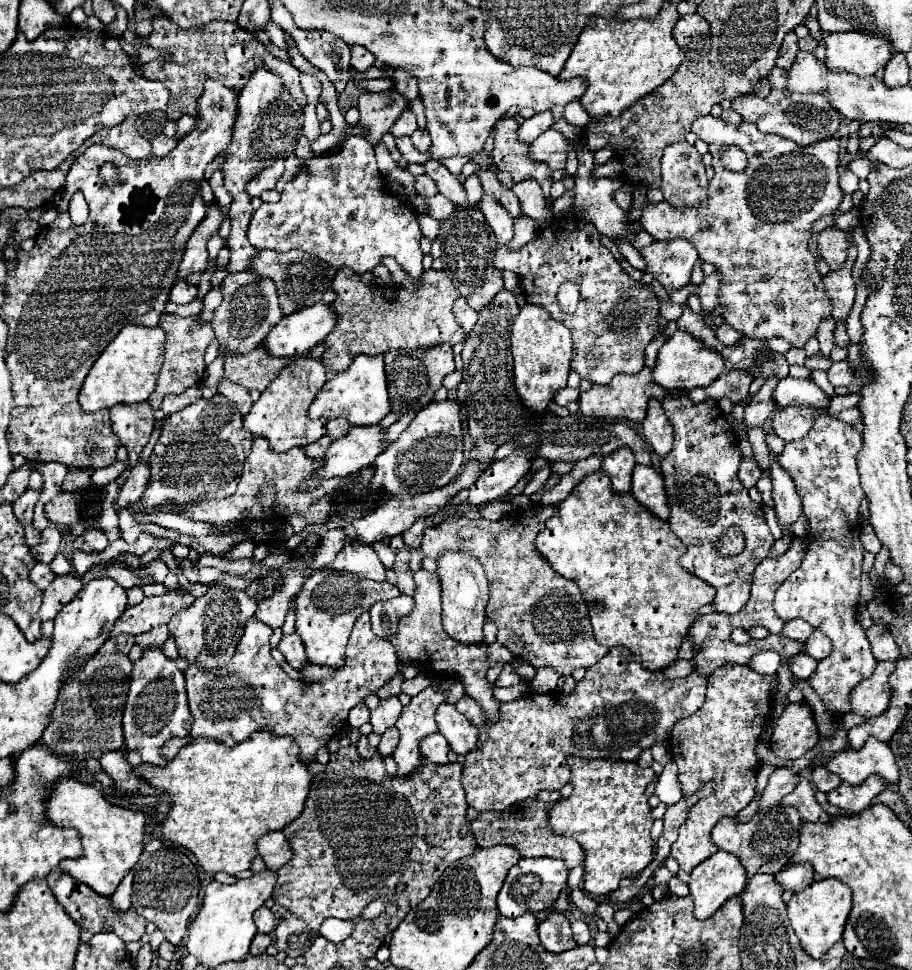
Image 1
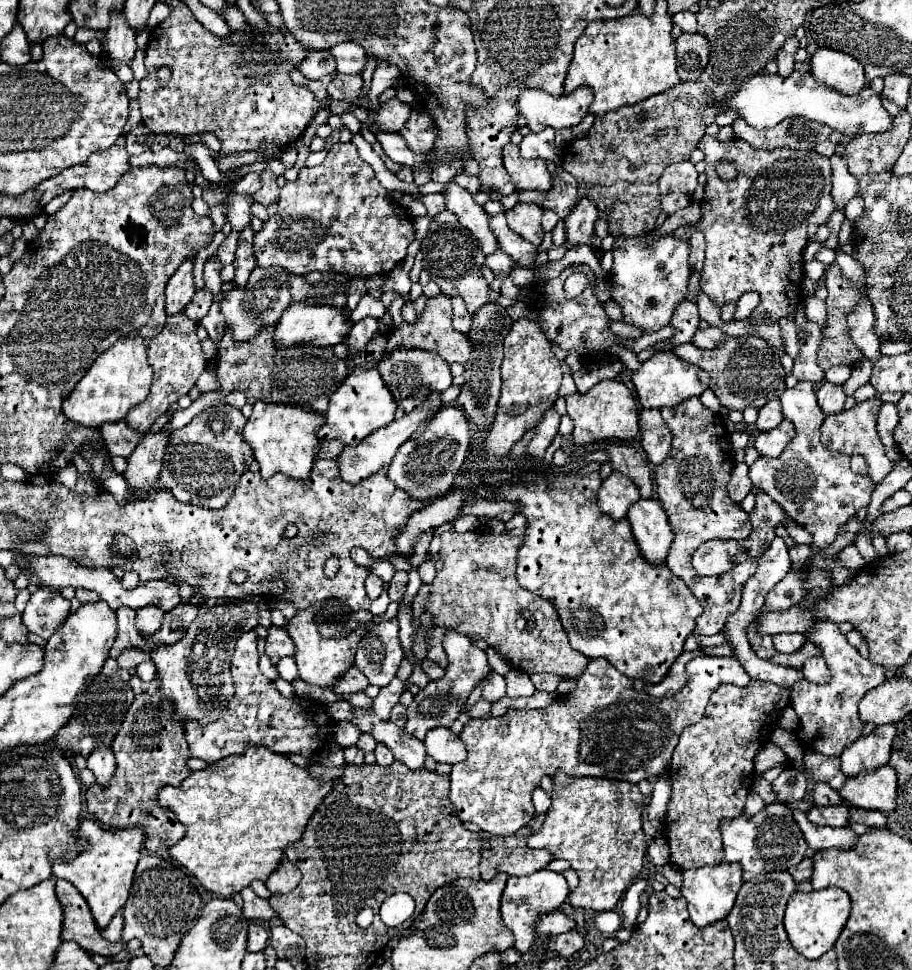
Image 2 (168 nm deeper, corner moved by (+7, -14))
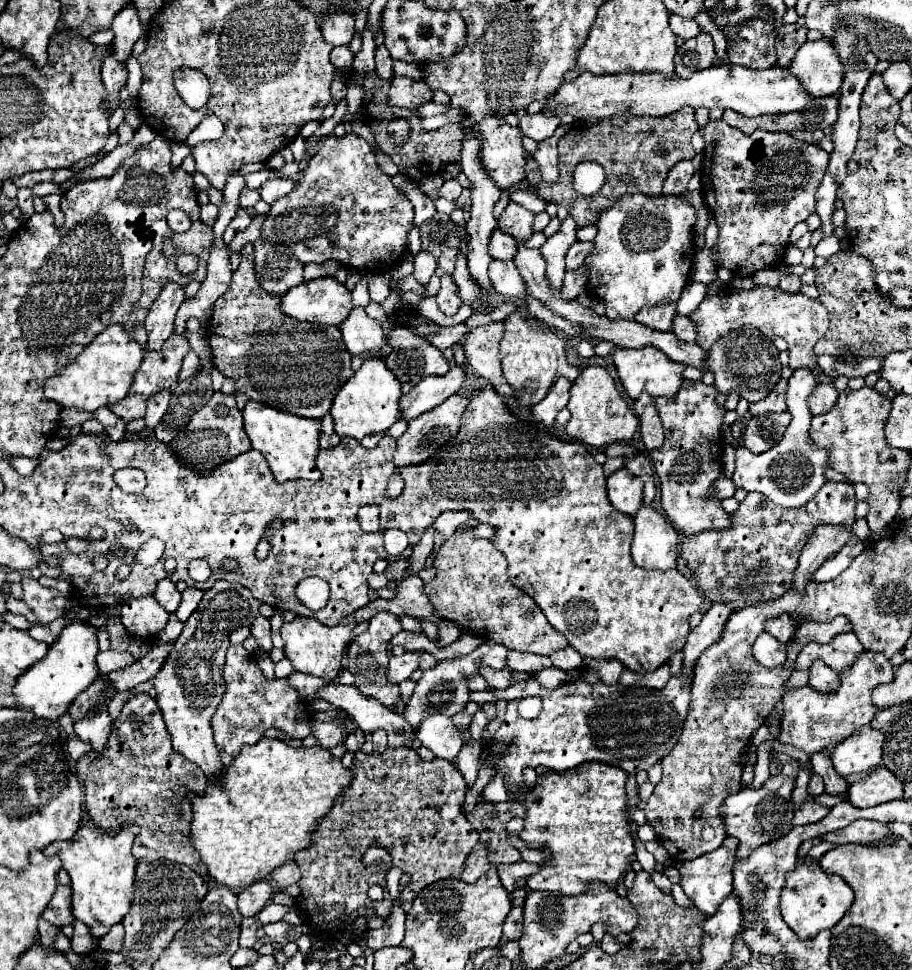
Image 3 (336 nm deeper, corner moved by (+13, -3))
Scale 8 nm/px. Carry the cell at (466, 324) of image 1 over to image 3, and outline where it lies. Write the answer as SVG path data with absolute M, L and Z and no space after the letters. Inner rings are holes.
M441 276L441 290L437 294L437 304L439 304L439 310L447 316L453 316L459 310L459 304L461 304L459 288L455 286L451 276Z

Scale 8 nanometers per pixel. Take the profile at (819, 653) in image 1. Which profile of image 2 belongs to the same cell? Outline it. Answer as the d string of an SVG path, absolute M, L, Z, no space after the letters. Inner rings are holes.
M813 657L813 659L807 659L805 665L803 665L803 675L807 681L811 683L817 683L817 685L823 685L831 679L831 673L825 665L825 659L823 657Z

